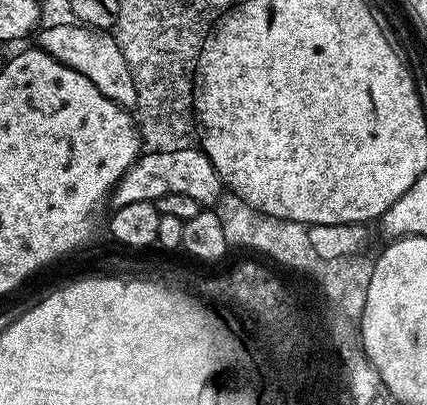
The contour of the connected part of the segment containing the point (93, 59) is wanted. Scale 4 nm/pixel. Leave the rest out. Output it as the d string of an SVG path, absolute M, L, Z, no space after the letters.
M74 21L69 22L58 23L46 29L41 28L37 34L37 44L50 56L56 57L61 64L82 73L104 97L116 101L121 107L135 108L138 103L135 83L131 80L131 73L123 53L120 52L117 38L101 30Z

